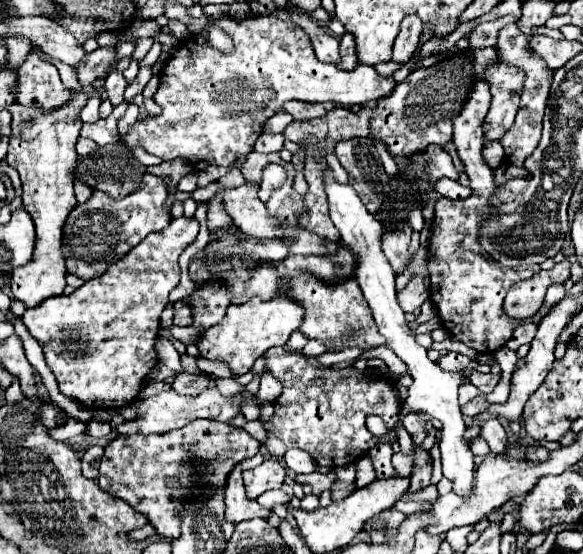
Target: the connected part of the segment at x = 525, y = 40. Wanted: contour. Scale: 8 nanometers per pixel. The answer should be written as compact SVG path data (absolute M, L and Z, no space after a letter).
M511 22L511 24L507 24L507 26L503 26L499 30L495 48L497 48L497 54L499 54L499 62L501 64L505 64L505 66L517 66L525 74L517 118L515 118L513 126L501 138L501 144L505 148L507 162L509 164L515 164L515 166L523 166L525 160L533 154L533 150L537 148L537 144L541 140L541 122L543 122L543 114L545 114L545 106L547 106L549 90L551 90L551 70L545 64L545 60L531 50L529 36L519 30L517 22Z

